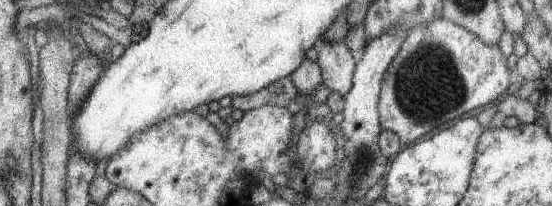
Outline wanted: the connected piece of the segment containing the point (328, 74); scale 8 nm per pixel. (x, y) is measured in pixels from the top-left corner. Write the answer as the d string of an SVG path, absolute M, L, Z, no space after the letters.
M323 36L318 38L315 48L322 83L343 96L351 88L355 66L350 49L342 41L327 41Z

